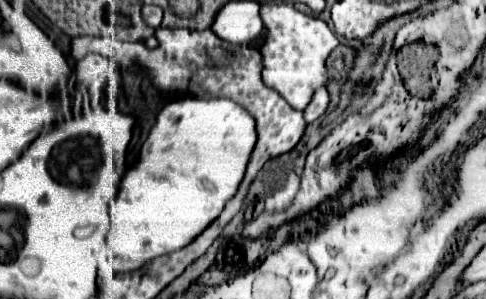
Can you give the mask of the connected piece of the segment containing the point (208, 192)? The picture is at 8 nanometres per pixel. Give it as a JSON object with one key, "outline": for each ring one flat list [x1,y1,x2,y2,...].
{"outline":[[188,94,166,104,158,112,148,138,140,148,138,162,126,170,126,176,120,182,120,192,110,204,110,230,106,250,114,256,118,272,142,268,152,258,174,252,176,248,184,248,212,220,216,220,224,204,236,194,254,144,256,122,242,106,232,100,207,99]]}

